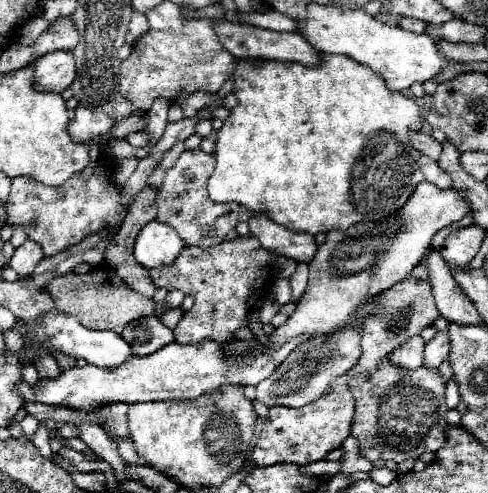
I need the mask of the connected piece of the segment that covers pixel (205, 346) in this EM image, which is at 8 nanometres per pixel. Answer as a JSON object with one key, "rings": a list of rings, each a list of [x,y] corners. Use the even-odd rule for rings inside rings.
{"rings":[[[430,182],[418,184],[414,190],[414,196],[406,202],[402,212],[396,212],[390,220],[384,220],[380,224],[376,222],[362,222],[350,226],[350,232],[328,232],[326,242],[318,248],[314,260],[308,264],[310,276],[308,276],[308,286],[296,304],[294,314],[278,328],[274,328],[272,334],[266,336],[266,342],[260,342],[254,338],[254,344],[250,340],[232,340],[230,344],[216,344],[214,340],[202,340],[200,344],[178,344],[172,342],[164,348],[160,348],[154,354],[148,356],[132,356],[124,366],[118,368],[100,368],[100,366],[74,366],[70,370],[60,372],[56,378],[40,378],[40,382],[34,386],[34,400],[42,404],[54,404],[54,406],[66,406],[66,408],[80,408],[80,410],[96,410],[106,404],[114,402],[126,402],[126,404],[138,404],[138,402],[166,402],[166,400],[196,400],[202,394],[214,392],[218,386],[224,384],[252,384],[256,386],[264,378],[268,378],[282,362],[284,358],[298,348],[302,342],[310,338],[320,338],[320,336],[330,336],[338,328],[354,326],[356,324],[356,312],[360,304],[370,302],[376,294],[382,290],[388,290],[394,286],[398,280],[404,280],[410,274],[410,268],[418,264],[422,254],[430,248],[432,236],[442,230],[444,226],[450,226],[458,220],[462,220],[470,212],[470,206],[458,192],[442,190]],[[246,356],[254,356],[252,362],[246,362]]]}

